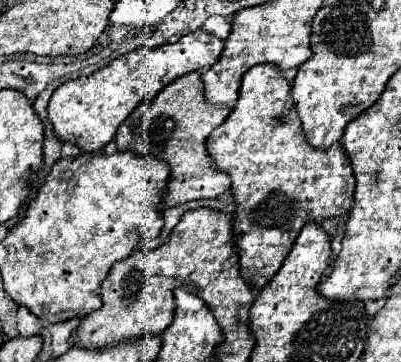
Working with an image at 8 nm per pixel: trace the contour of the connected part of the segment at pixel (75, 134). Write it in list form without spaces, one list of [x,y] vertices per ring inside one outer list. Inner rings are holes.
[[[203,30],[191,32],[175,44],[163,44],[157,48],[135,48],[91,76],[81,76],[61,84],[47,106],[49,120],[55,136],[61,142],[69,142],[83,152],[101,152],[113,138],[119,124],[137,108],[143,100],[153,100],[171,80],[189,72],[207,72],[219,58],[223,40],[205,34]]]

